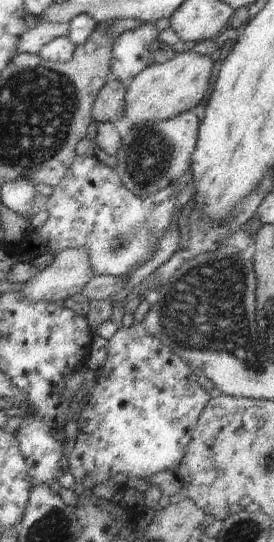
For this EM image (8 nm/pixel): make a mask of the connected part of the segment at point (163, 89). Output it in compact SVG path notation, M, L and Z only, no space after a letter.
M189 51L175 53L170 60L163 63L152 63L141 70L126 86L125 114L122 117L129 125L143 125L200 109L200 102L204 100L210 86L212 66L214 61L210 56Z

